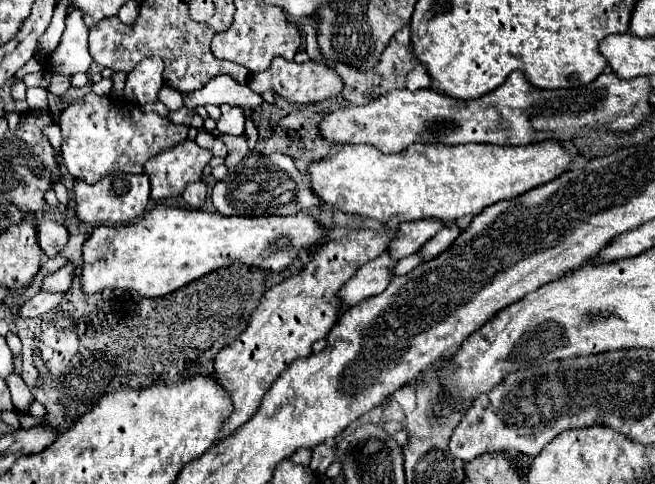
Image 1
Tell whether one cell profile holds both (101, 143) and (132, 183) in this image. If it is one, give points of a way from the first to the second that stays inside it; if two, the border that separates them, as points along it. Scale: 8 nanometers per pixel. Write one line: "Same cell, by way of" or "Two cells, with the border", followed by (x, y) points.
Two cells, with the border (96, 182), (100, 182), (100, 180), (103, 180), (108, 174), (112, 174), (112, 172), (122, 171), (141, 174), (143, 171)

